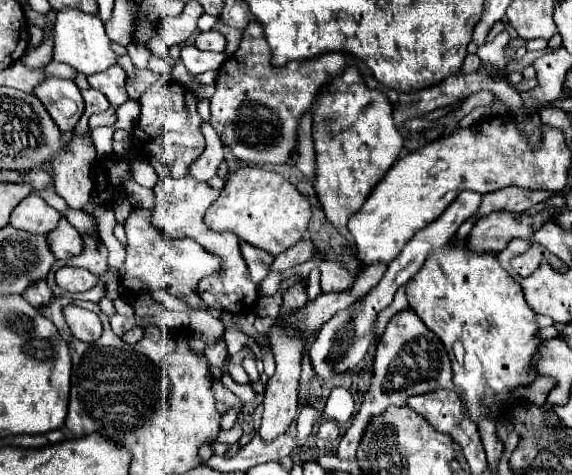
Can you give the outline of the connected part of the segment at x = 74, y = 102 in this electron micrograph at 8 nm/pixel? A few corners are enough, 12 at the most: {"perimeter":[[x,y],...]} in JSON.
{"perimeter":[[42,81],[34,95],[62,131],[84,101],[74,81]]}

